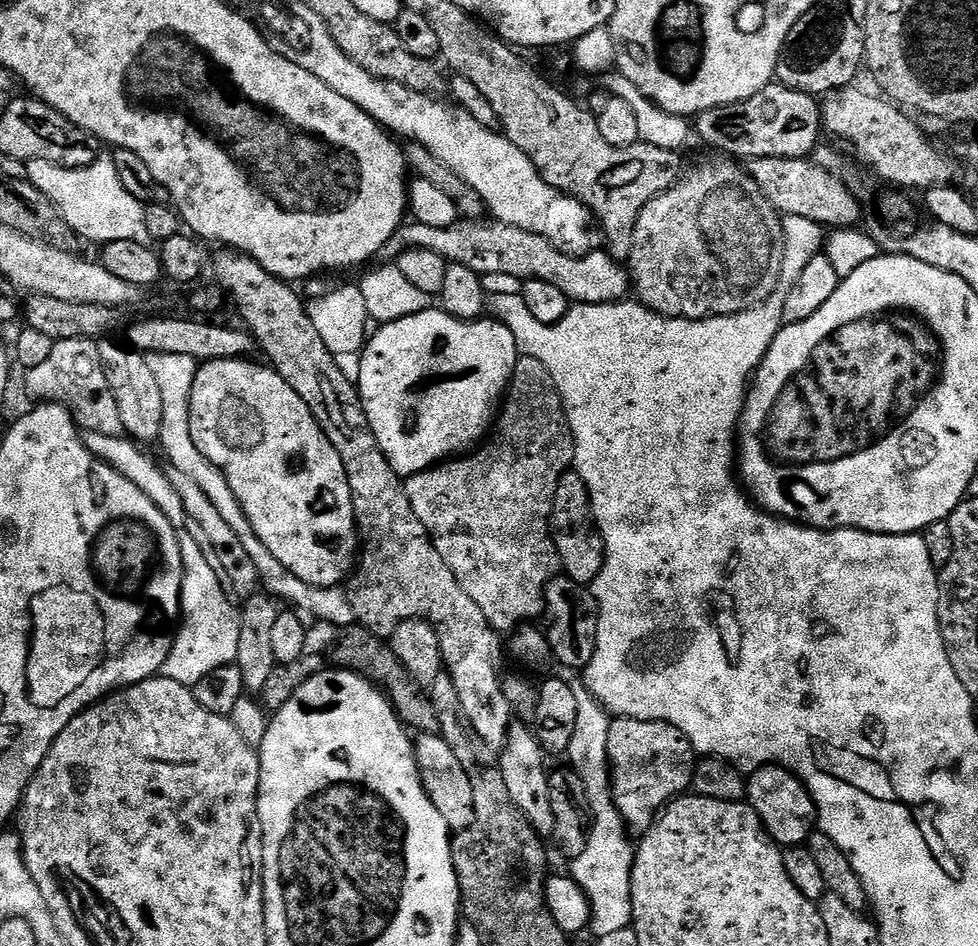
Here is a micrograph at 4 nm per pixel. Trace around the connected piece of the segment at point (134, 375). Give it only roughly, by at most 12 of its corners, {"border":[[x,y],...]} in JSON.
{"border":[[101,339],[125,433],[155,445],[162,389],[147,355]]}

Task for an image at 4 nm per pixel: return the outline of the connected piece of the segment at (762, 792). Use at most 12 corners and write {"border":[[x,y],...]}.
{"border":[[765,764],[746,803],[785,849],[818,828],[812,795],[793,772]]}

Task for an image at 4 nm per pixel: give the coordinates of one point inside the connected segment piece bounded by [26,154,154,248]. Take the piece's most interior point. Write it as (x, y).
(95, 204)

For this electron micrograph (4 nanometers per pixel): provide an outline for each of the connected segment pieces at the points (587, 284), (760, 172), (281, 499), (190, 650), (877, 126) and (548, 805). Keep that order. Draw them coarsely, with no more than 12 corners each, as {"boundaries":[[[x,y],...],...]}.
{"boundaries":[[[405,222],[383,255],[410,248],[480,277],[550,282],[578,304],[615,304],[628,269],[597,250],[567,256],[518,226]],[[758,158],[746,171],[781,217],[859,225],[860,204],[811,159]],[[205,360],[190,438],[266,550],[315,588],[358,560],[350,482],[310,406]],[[181,543],[176,638],[162,669],[189,686],[235,664],[237,605],[205,545]],[[883,95],[823,101],[827,135],[900,190],[957,183],[952,161]],[[513,723],[498,756],[510,798],[555,837],[550,768],[535,731]]]}

